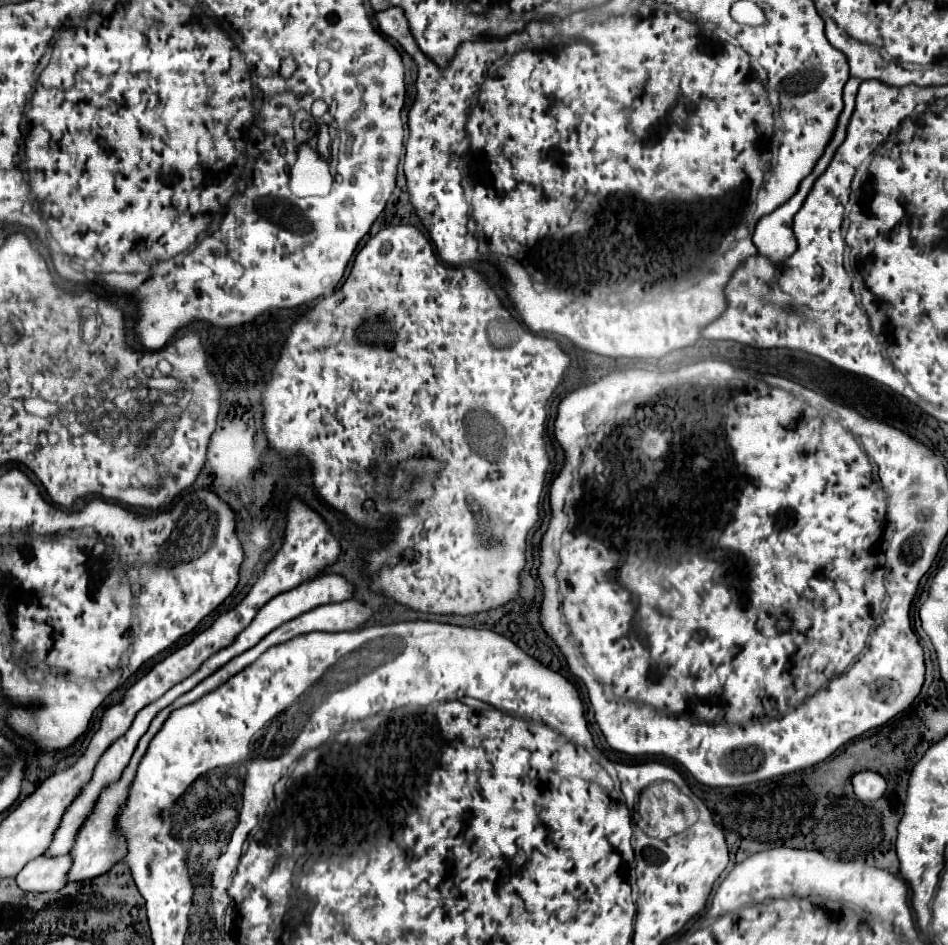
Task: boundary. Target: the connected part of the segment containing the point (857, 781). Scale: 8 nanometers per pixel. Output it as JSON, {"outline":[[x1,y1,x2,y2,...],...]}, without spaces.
{"outline":[[874,771,856,773,852,777,852,785,854,785,854,793,862,801,878,801,886,791,886,781,882,779,882,775,878,775]]}

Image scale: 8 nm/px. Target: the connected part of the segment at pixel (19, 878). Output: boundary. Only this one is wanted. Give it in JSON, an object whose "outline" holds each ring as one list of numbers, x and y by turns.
{"outline":[[70,855,58,859,38,857,26,863,26,867,16,875,16,885,26,893,58,891,66,885,68,869,70,869]]}

